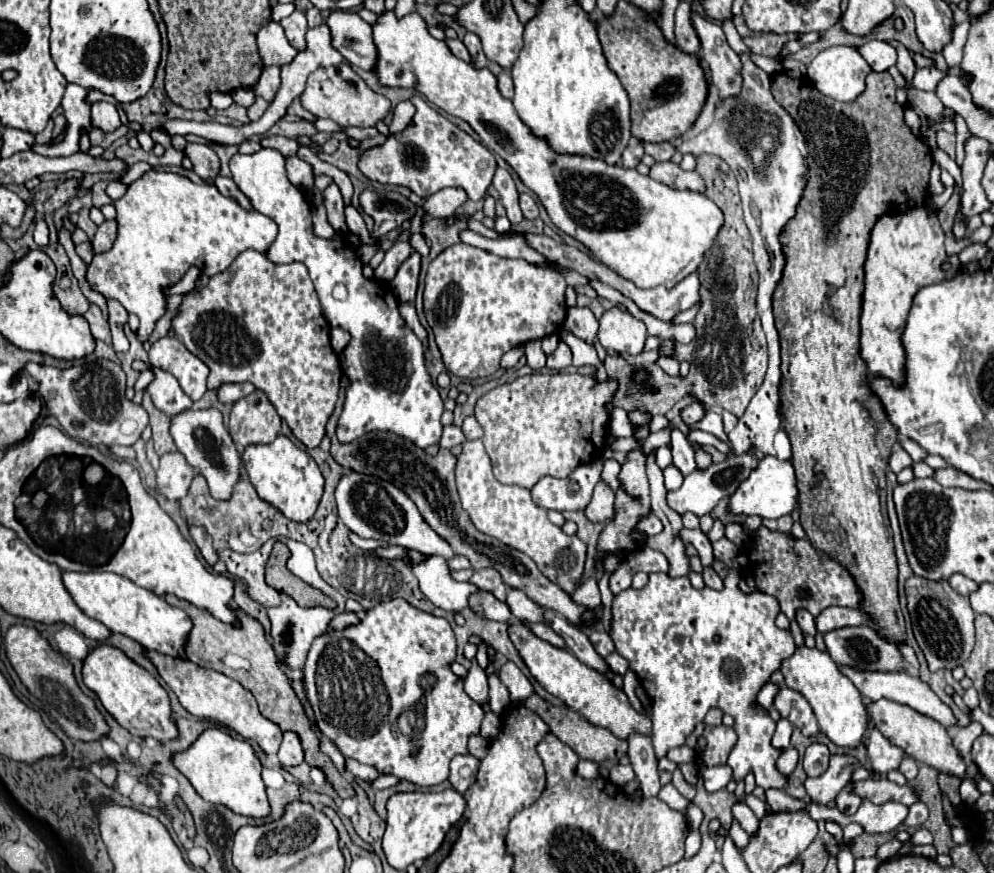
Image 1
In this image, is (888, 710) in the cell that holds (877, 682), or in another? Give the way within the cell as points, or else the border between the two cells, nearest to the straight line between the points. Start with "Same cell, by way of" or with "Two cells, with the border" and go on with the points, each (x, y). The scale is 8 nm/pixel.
Two cells, with the border (868, 702), (889, 699), (900, 705), (907, 705), (910, 709), (914, 709), (914, 711), (926, 715), (926, 717), (931, 717), (941, 724)

